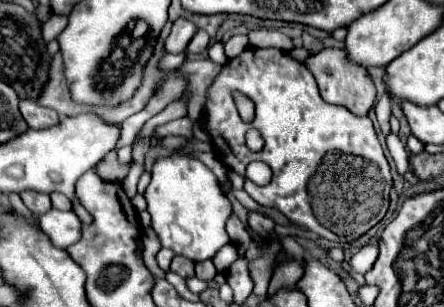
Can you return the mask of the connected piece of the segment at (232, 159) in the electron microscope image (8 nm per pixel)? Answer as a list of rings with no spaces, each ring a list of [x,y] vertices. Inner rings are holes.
[[[249,47],[239,57],[225,63],[225,67],[221,69],[215,83],[209,89],[209,99],[205,105],[205,129],[213,139],[215,155],[227,167],[233,167],[239,175],[245,175],[245,167],[251,161],[265,161],[271,167],[273,179],[269,185],[259,187],[253,181],[245,179],[245,191],[257,203],[279,209],[293,225],[315,231],[321,237],[335,243],[351,243],[359,239],[363,233],[367,233],[371,227],[375,227],[387,213],[389,191],[393,181],[389,173],[389,163],[383,155],[371,119],[355,117],[345,107],[325,103],[317,91],[317,83],[309,69],[281,49]],[[231,91],[241,91],[253,99],[255,119],[251,123],[241,121]],[[249,129],[257,129],[265,141],[265,147],[259,153],[251,151],[245,145],[245,133]]]

